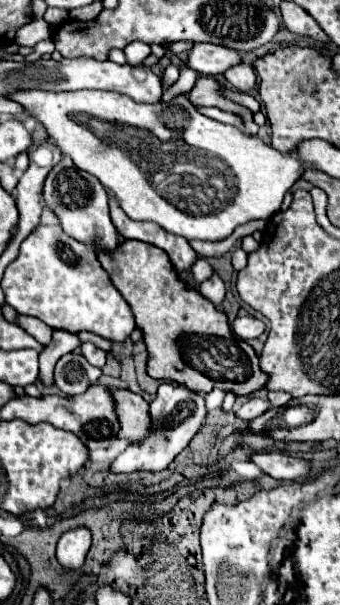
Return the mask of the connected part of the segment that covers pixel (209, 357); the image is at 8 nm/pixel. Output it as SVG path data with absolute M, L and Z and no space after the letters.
M124 241L114 253L98 253L98 257L116 289L132 307L136 325L144 331L150 377L186 385L196 393L222 389L238 397L266 387L270 377L260 369L256 351L230 331L216 329L216 319L226 319L226 315L178 279L162 249L142 241Z

